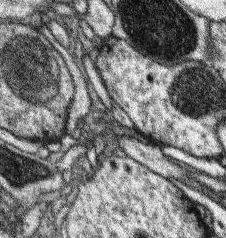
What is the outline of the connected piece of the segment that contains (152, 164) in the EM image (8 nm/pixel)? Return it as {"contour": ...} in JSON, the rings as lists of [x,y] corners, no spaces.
{"contour":[[[124,135],[116,136],[115,142],[124,151],[126,157],[135,159],[136,162],[142,163],[148,170],[164,178],[175,178],[180,181],[188,178],[186,172],[189,171],[189,168],[164,156],[158,144],[150,142],[145,144],[136,138]]]}

